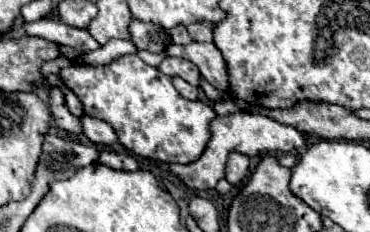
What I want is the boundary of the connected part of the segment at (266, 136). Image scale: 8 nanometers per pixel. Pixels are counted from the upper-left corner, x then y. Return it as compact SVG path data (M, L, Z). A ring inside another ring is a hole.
M240 110L230 116L216 116L210 122L210 134L210 142L206 144L206 150L198 160L190 164L170 164L170 170L192 190L212 190L216 182L224 178L224 166L232 150L238 150L246 156L256 156L262 152L294 152L306 146L306 134L302 130L246 110Z

